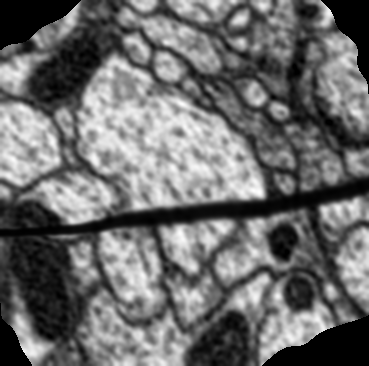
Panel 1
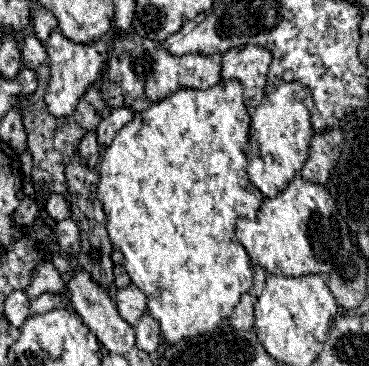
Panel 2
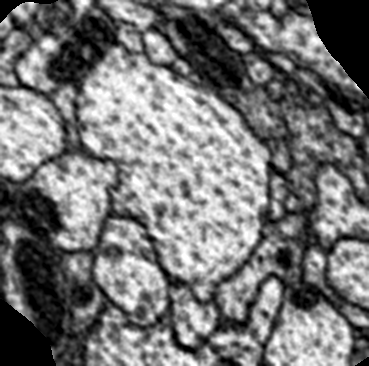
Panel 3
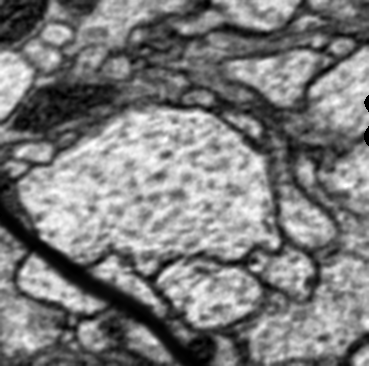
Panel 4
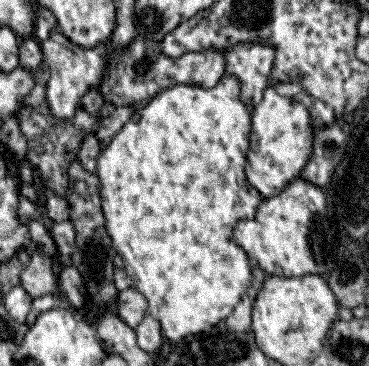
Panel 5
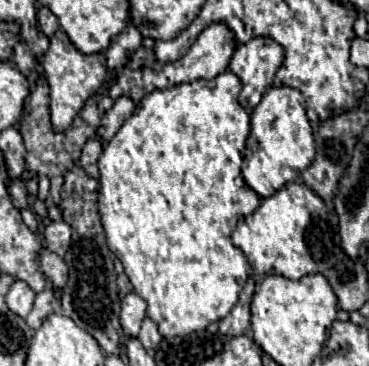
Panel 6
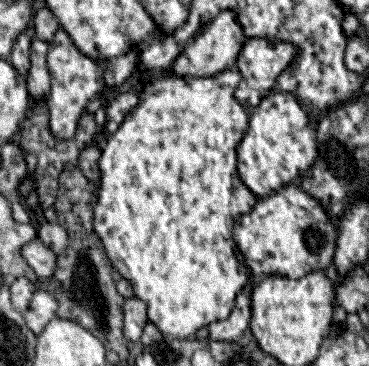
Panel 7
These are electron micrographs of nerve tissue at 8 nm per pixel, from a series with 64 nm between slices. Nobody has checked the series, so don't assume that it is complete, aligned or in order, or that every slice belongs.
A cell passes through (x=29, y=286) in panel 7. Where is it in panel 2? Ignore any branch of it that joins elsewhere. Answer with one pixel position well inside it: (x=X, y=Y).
(x=17, y=306)

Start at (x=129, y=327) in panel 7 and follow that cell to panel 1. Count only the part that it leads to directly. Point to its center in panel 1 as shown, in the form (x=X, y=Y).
(x=170, y=68)

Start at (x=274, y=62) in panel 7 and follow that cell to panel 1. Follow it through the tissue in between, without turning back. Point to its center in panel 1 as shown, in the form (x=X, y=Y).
(x=191, y=300)

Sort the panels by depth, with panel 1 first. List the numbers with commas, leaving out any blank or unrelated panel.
1, 2, 5, 3, 6, 4, 7

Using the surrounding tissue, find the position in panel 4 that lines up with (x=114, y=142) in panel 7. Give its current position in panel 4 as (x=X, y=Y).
(x=217, y=120)

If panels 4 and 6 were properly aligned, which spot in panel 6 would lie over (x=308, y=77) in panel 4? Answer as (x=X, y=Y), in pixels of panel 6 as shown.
(x=74, y=54)

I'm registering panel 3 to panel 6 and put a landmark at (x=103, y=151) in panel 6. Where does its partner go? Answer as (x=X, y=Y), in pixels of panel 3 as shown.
(x=270, y=164)

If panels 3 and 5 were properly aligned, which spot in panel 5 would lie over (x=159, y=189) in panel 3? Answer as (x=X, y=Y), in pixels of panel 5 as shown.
(x=209, y=192)

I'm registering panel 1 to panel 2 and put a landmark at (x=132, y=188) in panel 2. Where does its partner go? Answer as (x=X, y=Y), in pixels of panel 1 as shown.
(x=227, y=170)

